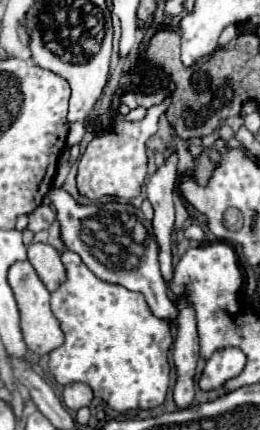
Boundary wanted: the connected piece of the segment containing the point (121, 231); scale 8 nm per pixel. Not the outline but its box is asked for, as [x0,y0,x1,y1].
[51,190,177,320]

